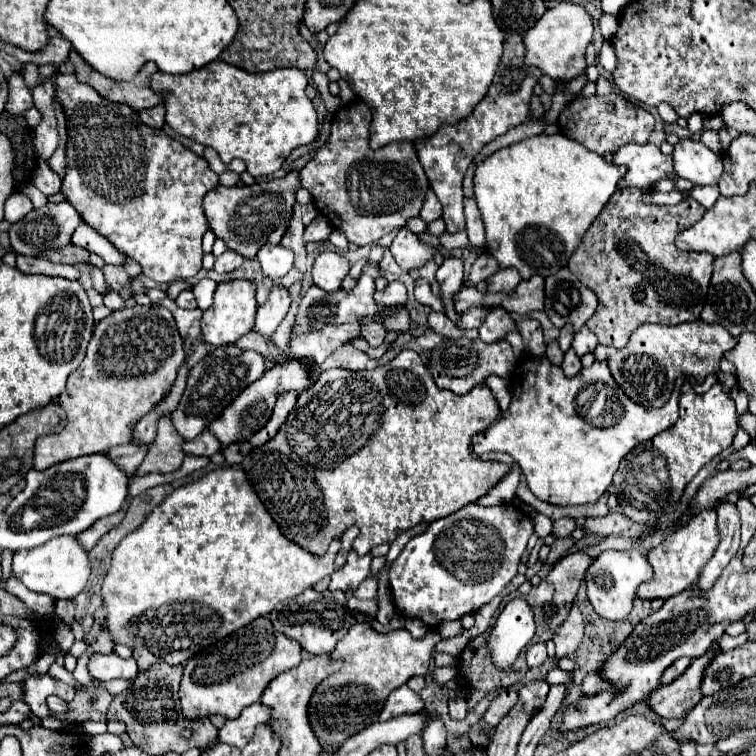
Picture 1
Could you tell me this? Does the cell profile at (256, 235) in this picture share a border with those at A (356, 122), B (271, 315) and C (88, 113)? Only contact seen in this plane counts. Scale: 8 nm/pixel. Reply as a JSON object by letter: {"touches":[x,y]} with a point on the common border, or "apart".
{"A":{"touches":[299,179]},"B":"apart","C":{"touches":[202,205]}}

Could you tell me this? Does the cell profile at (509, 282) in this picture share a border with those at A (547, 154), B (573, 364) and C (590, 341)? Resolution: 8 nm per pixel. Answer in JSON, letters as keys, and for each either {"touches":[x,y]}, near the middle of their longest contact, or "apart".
{"A":{"touches":[515,268]},"B":"apart","C":"apart"}

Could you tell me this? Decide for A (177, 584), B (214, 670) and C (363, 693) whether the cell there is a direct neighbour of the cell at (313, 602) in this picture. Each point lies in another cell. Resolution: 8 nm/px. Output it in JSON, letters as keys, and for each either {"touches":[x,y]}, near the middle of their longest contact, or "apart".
{"A":{"touches":[288,598]},"B":{"touches":[284,633]},"C":{"touches":[343,637]}}

